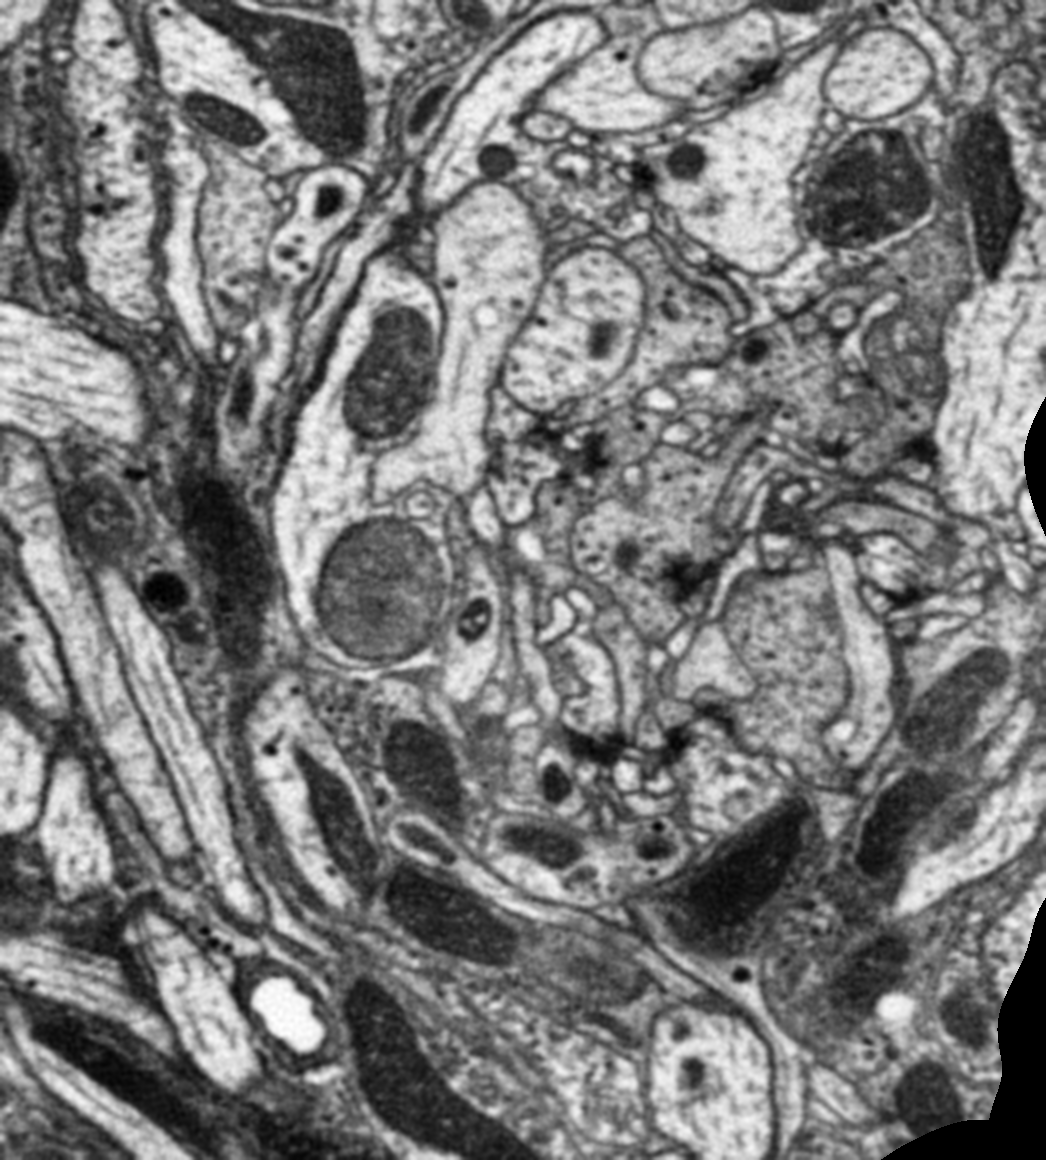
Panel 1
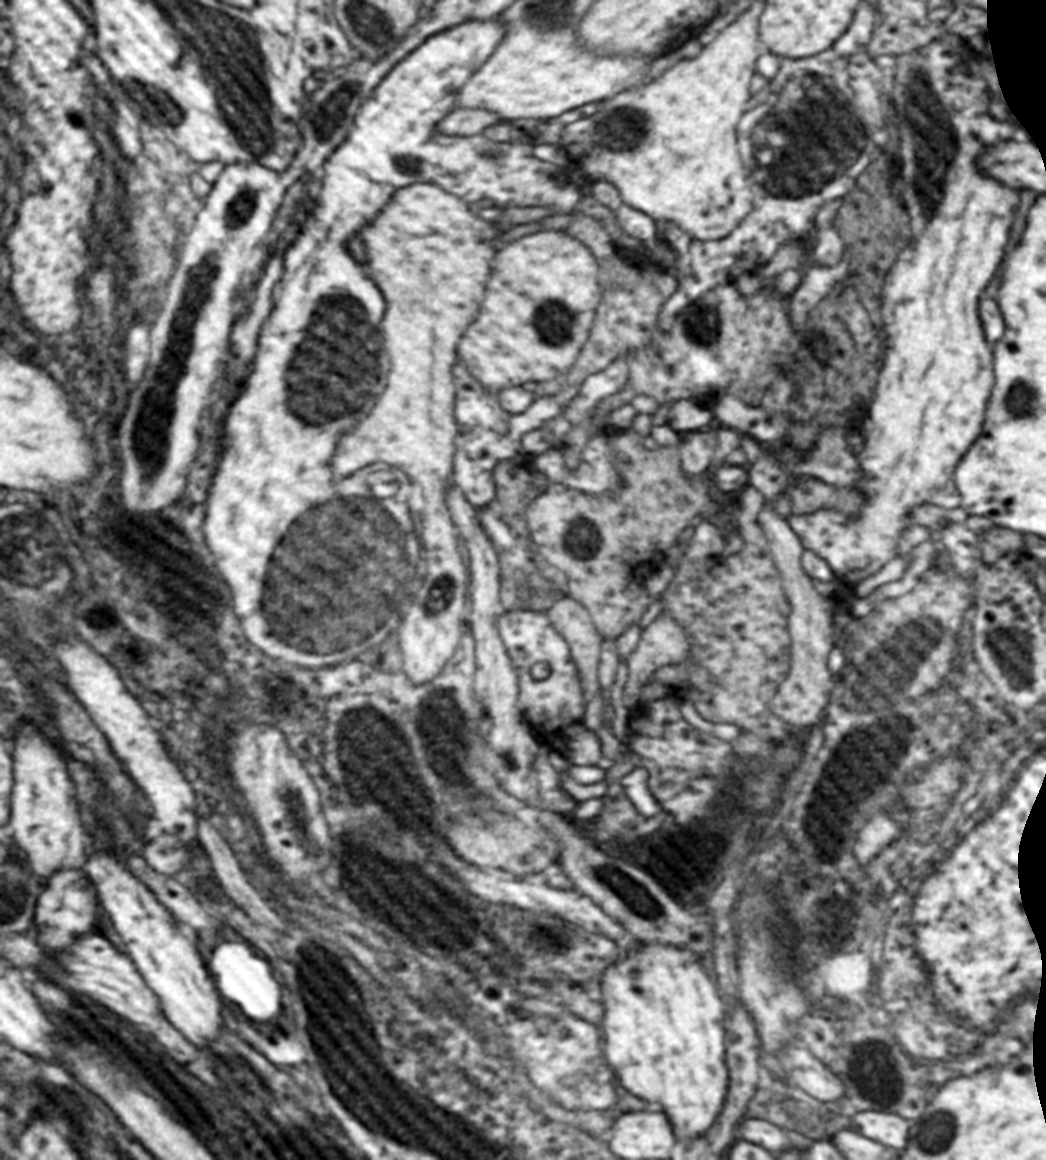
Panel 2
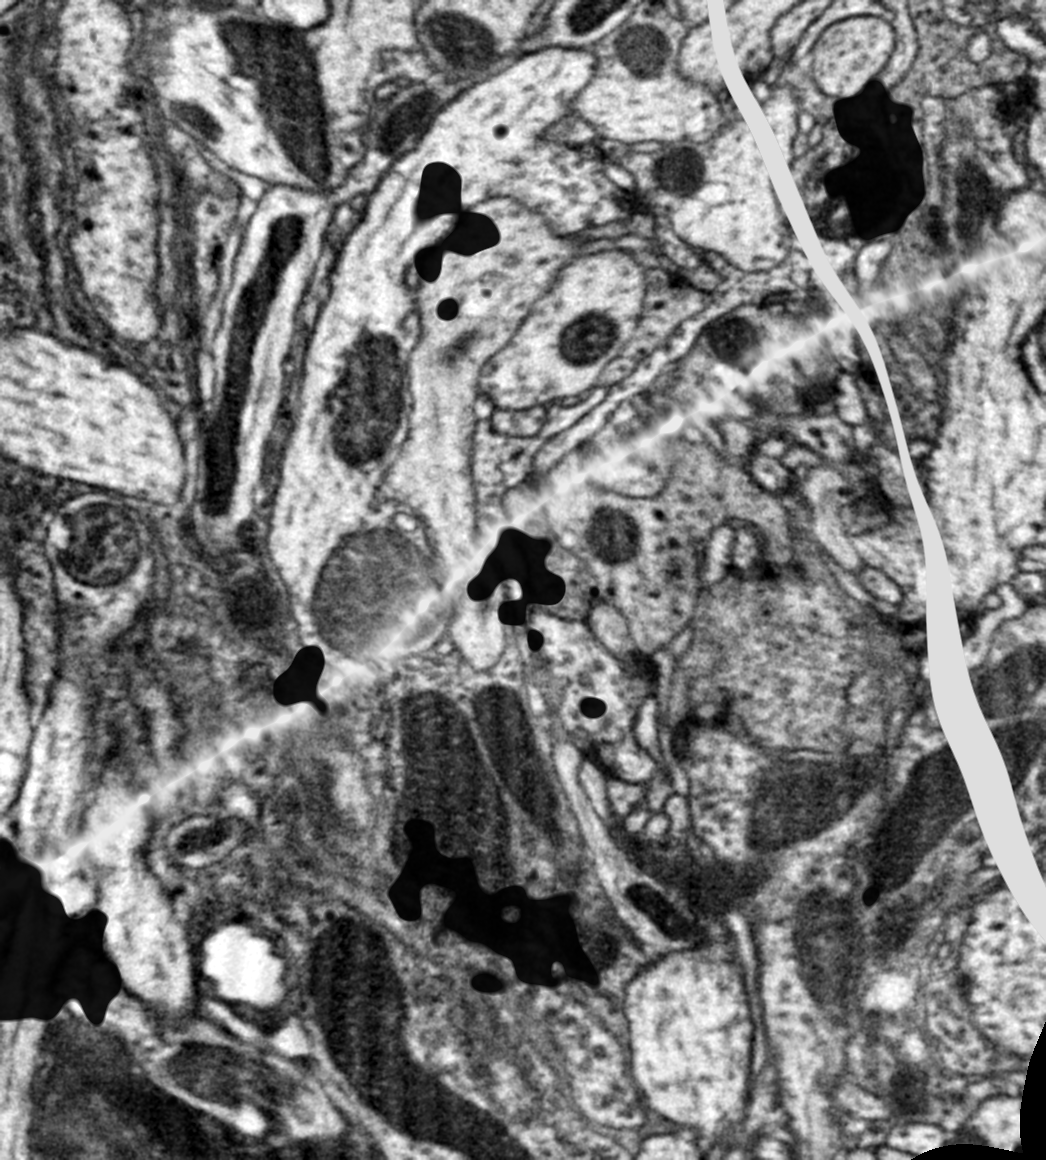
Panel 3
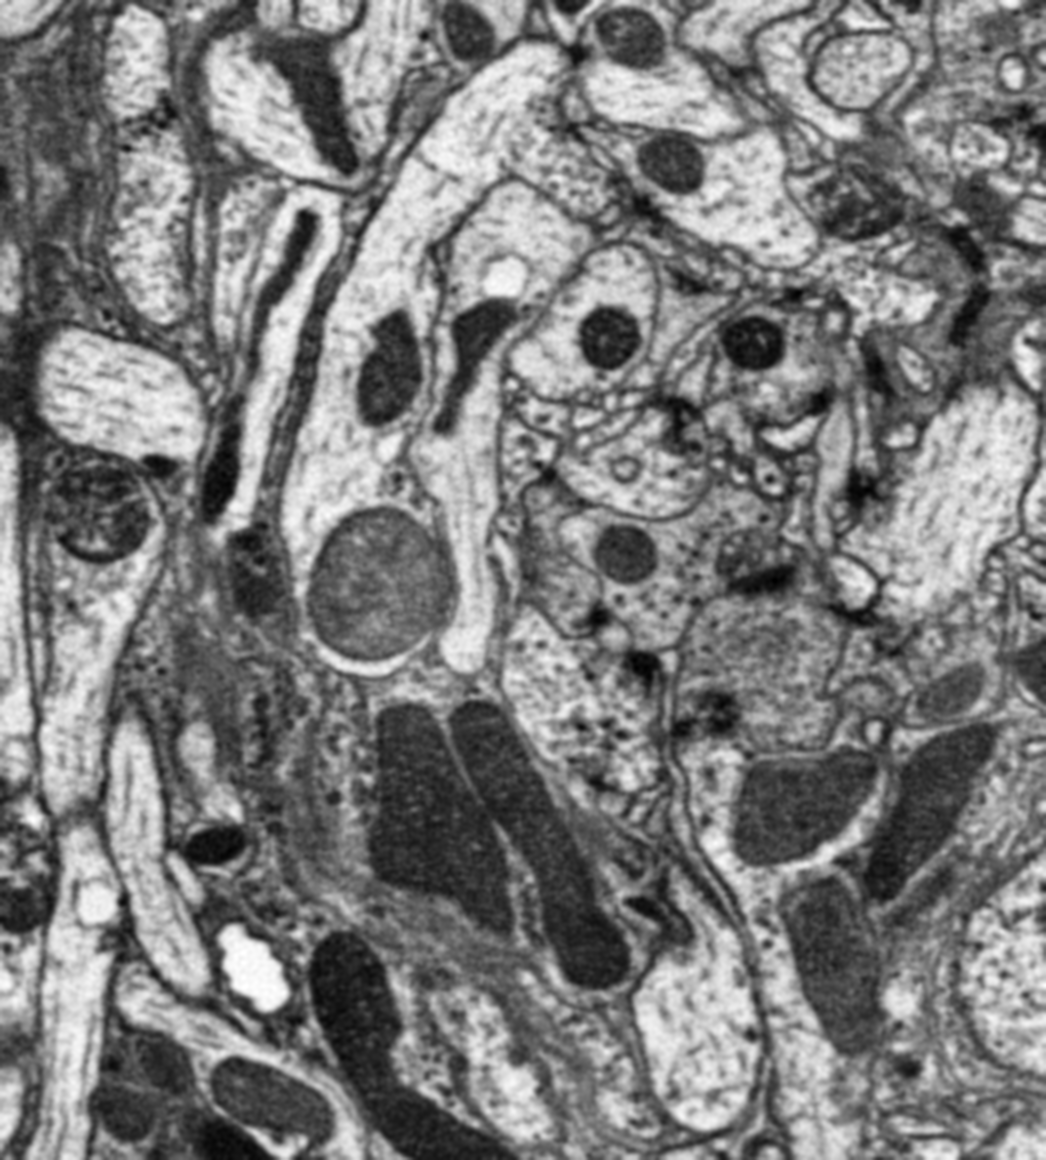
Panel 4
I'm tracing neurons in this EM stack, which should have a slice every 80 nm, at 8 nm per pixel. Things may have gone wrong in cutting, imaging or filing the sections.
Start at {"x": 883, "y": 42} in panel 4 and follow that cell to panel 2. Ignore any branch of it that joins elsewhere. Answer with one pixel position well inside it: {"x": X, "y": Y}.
{"x": 808, "y": 12}

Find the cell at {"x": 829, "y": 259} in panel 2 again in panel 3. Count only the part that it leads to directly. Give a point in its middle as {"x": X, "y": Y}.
{"x": 870, "y": 261}

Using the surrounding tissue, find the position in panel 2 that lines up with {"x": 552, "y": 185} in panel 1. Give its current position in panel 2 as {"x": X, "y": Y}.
{"x": 475, "y": 181}

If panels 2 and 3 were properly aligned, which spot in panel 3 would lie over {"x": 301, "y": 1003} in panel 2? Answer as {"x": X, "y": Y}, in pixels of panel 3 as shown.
{"x": 324, "y": 997}

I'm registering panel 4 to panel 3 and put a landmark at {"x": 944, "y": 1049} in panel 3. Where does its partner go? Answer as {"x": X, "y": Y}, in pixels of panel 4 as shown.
{"x": 957, "y": 1064}

